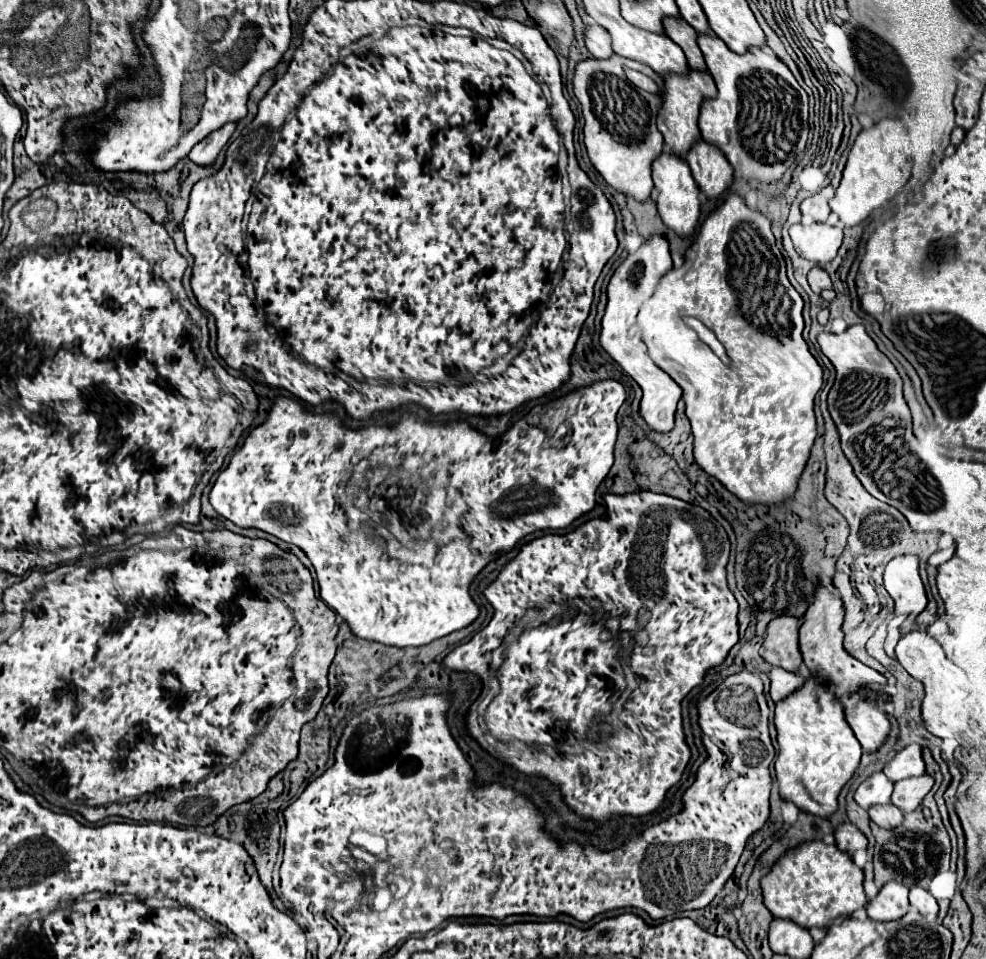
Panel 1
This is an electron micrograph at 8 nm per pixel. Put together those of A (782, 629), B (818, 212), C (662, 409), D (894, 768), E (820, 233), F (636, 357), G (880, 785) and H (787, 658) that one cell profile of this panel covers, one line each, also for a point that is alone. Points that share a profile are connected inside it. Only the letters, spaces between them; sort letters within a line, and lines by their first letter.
A H
B
C F
D
E
G

